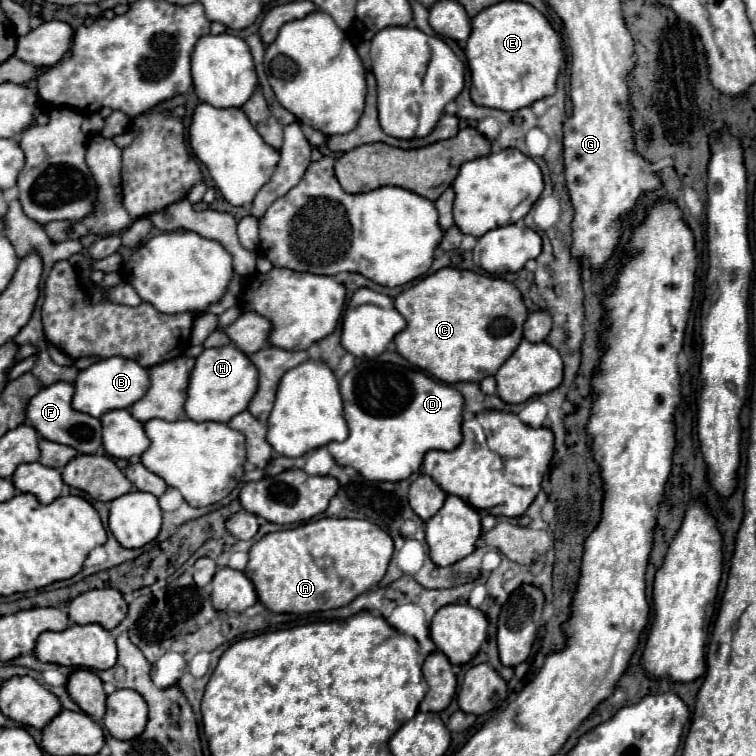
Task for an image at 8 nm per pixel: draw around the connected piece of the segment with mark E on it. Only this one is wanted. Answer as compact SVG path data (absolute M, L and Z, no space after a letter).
M499 2L487 10L481 10L473 18L473 32L467 40L465 56L471 70L471 100L479 106L513 112L555 94L555 84L563 62L563 48L557 32L537 8L525 2Z

